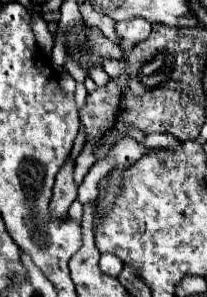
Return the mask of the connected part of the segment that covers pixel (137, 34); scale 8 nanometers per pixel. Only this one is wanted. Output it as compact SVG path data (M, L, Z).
M130 19L130 21L120 21L114 25L118 31L118 39L124 51L130 51L130 47L138 45L140 41L148 39L152 25L144 19Z

